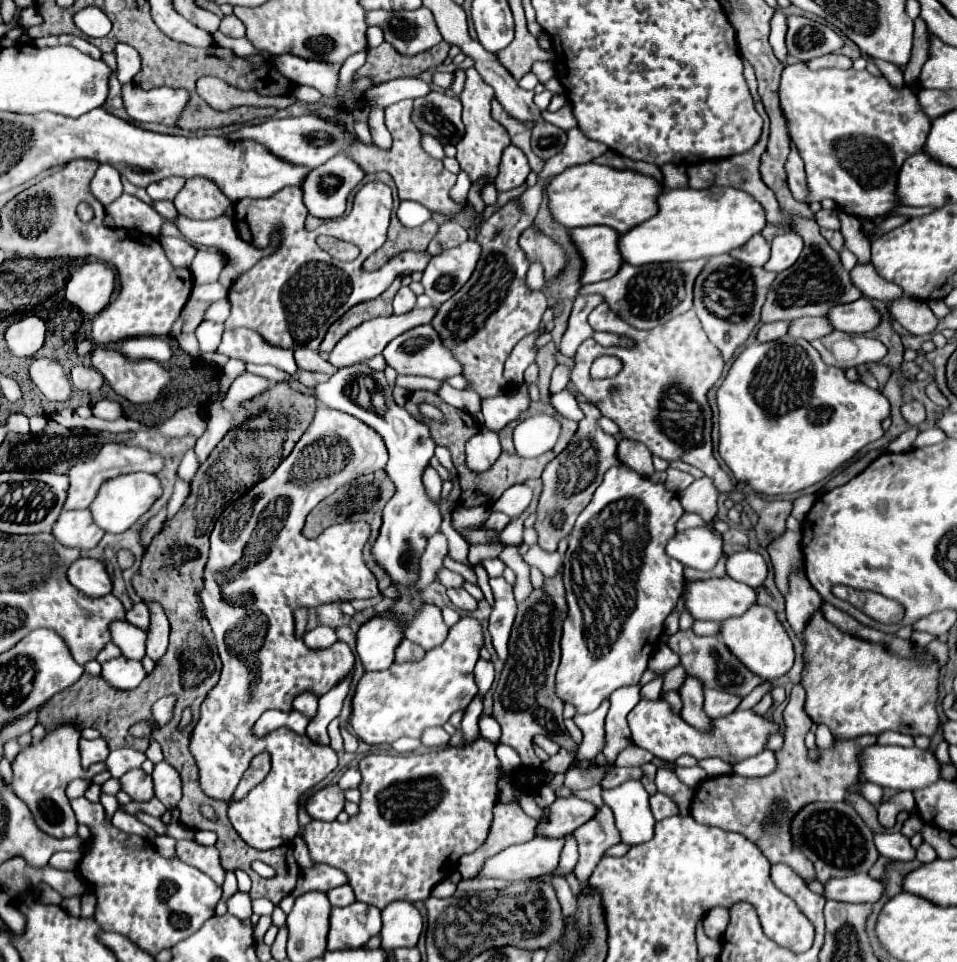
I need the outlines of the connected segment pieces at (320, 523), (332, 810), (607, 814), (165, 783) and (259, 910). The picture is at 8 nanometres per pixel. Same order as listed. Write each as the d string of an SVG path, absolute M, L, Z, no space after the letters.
M378 470L378 472L372 472L372 474L362 474L360 478L356 478L356 480L348 482L348 484L340 486L334 494L330 494L328 498L324 498L324 502L320 502L320 504L308 514L306 524L304 524L304 530L302 530L302 534L304 534L306 538L316 538L320 532L324 532L324 530L326 530L328 526L332 526L332 524L340 524L340 522L348 522L348 520L364 520L364 522L368 522L368 524L372 526L372 536L370 536L370 540L368 540L366 560L368 560L368 568L374 572L374 576L376 576L376 580L378 580L380 592L390 586L390 578L388 578L388 574L386 574L380 566L376 566L376 562L372 560L372 544L376 542L378 530L380 530L380 526L382 526L382 510L384 510L384 506L388 504L388 500L392 498L394 490L396 490L396 488L392 486L392 480L388 478L386 470Z
M336 784L318 790L306 800L306 812L312 820L334 820L344 808L344 790Z
M607 805L598 808L598 814L594 814L588 822L584 822L584 826L576 828L574 836L578 840L580 852L574 874L578 882L584 884L590 878L590 872L606 854L606 850L620 842L620 832L614 826L612 810Z
M166 762L156 764L152 772L152 780L154 780L154 794L166 808L172 808L180 802L182 798L180 774L170 764Z
M259 898L252 902L252 910L259 916L271 915L274 910L274 904L266 898Z

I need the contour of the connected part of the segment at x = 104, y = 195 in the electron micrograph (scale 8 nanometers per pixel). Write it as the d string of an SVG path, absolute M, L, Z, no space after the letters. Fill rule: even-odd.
M100 166L90 182L90 192L102 206L112 204L122 194L120 174L112 166Z

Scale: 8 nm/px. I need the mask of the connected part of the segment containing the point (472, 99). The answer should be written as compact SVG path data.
M468 68L466 70L466 86L464 86L462 94L460 94L460 102L464 106L462 120L464 120L464 126L466 126L466 134L456 144L456 148L458 148L456 160L460 162L460 168L464 172L468 172L472 182L478 180L480 176L488 176L488 182L494 182L494 176L498 174L500 156L502 156L504 148L508 146L508 132L490 114L492 98L494 98L494 90L480 78L476 68Z

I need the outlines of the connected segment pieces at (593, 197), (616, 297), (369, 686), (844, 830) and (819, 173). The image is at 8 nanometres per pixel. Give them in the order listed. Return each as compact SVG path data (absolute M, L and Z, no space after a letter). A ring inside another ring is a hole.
M586 162L570 166L562 174L554 176L546 184L544 192L548 196L548 210L554 222L566 228L602 224L624 234L656 214L656 194L660 194L662 188L650 176L642 176L630 170L614 170L596 162Z
M692 260L692 262L664 262L664 264L644 264L644 266L630 266L622 264L618 274L596 282L580 286L578 294L600 294L604 302L630 326L640 330L652 330L670 318L686 312L692 308L692 286L696 276L700 274L706 260Z
M462 616L449 629L446 642L428 650L422 660L394 662L384 672L364 674L352 698L350 728L366 744L392 744L402 736L420 738L426 728L444 726L454 712L464 710L478 694L474 666L482 646L482 624L472 616Z
M812 802L790 822L792 844L814 864L816 878L826 882L834 876L850 876L868 872L868 826L844 802Z
M798 62L788 64L782 72L780 106L790 122L788 130L792 140L806 164L806 204L830 198L838 202L838 208L842 208L846 214L870 218L888 214L894 206L898 206L894 190L900 166L908 156L922 148L930 130L930 118L926 118L926 114L920 110L916 94L910 88L904 86L902 90L896 90L888 84L886 78L876 78L866 70L810 70L804 62Z

